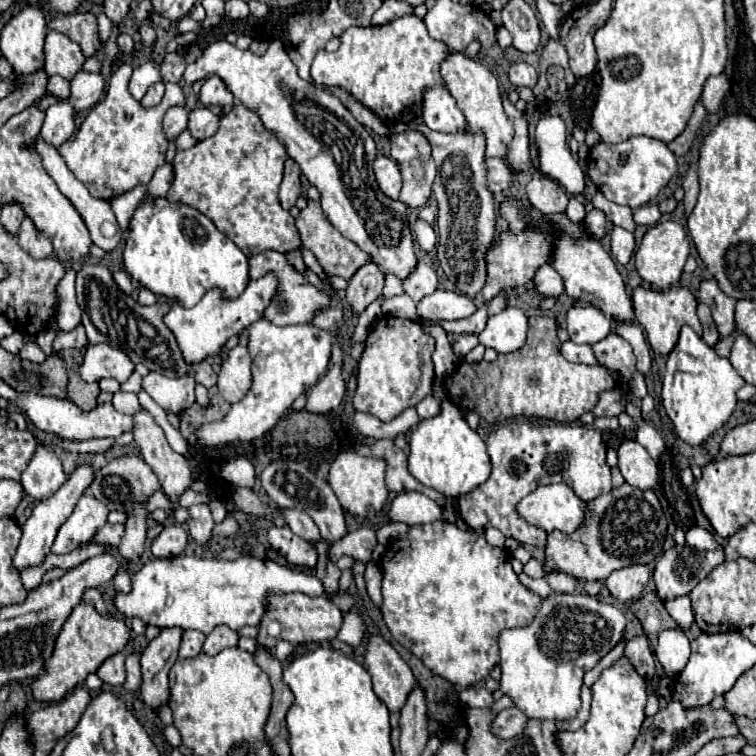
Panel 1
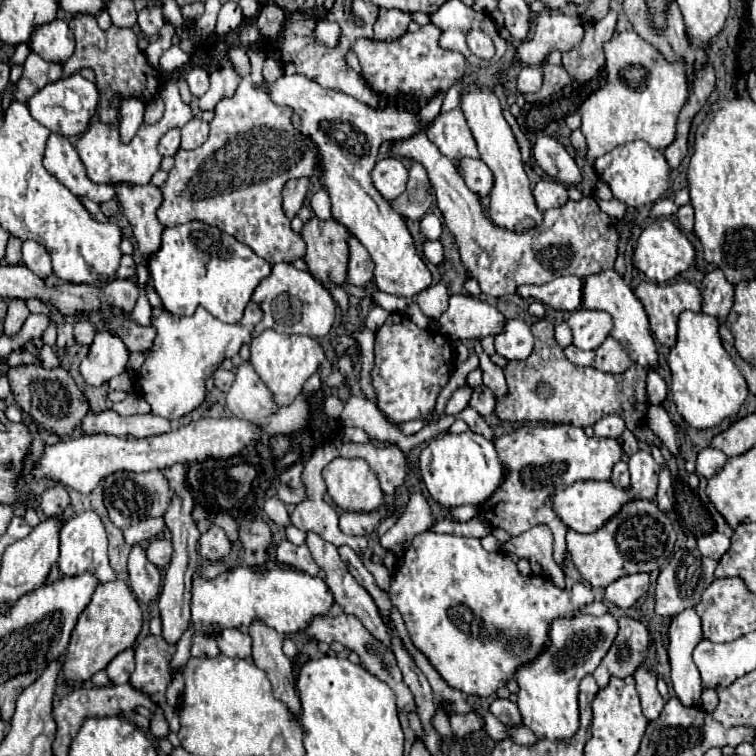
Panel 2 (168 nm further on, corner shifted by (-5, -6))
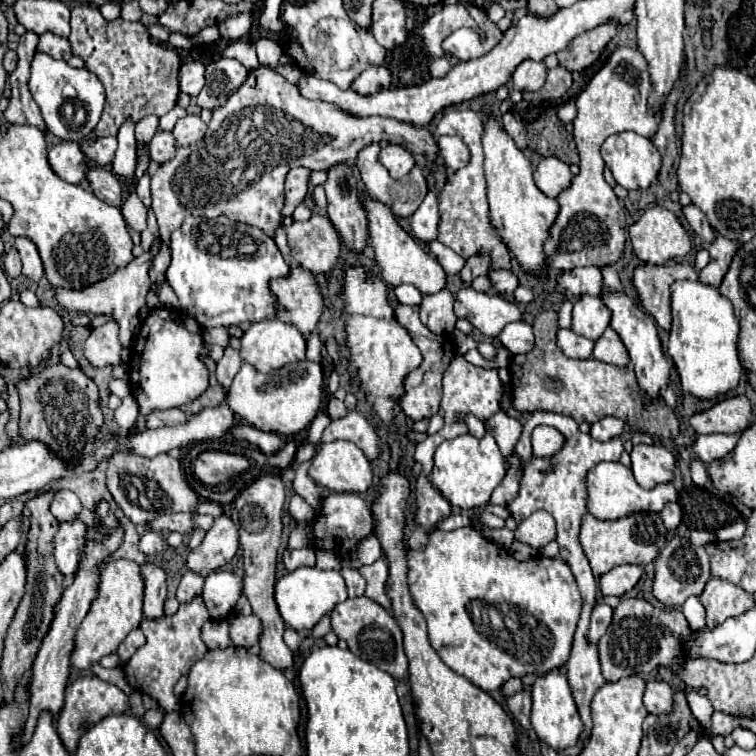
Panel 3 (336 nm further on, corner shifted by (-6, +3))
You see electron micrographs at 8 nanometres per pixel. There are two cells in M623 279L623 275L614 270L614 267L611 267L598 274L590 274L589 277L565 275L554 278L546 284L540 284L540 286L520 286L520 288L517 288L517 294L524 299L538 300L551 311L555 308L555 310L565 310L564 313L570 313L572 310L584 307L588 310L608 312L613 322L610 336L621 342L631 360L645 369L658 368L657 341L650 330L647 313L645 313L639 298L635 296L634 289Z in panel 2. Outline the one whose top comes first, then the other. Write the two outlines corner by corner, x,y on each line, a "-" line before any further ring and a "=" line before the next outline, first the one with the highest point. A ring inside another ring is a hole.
614,267
582,277
581,305
588,310
608,312
613,322
610,336
621,342
631,360
645,369
658,368
657,341
650,330
647,313
639,298
635,296
634,289
623,279
623,275
614,270
=
565,275
540,286
520,286
517,288
517,294
524,299
538,300
551,311
555,308
555,310
565,310
564,313
570,313
582,307
582,277

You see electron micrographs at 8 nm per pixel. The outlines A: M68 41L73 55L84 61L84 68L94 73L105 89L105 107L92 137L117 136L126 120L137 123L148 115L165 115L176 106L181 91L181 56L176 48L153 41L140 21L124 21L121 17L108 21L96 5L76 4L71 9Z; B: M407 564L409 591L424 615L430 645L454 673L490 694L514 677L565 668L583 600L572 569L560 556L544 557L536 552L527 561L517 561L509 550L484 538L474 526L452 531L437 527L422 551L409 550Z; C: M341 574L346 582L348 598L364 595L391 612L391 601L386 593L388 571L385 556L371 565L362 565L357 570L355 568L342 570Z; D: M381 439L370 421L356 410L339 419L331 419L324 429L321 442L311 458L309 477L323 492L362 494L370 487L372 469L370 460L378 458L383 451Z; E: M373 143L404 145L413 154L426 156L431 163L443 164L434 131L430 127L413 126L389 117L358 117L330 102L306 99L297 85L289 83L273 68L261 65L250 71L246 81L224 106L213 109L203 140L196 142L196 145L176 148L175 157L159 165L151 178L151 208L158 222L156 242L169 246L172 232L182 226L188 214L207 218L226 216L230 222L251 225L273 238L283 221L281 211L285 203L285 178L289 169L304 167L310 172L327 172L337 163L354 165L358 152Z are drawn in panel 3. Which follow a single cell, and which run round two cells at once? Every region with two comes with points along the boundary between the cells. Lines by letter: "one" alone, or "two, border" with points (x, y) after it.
A: one
B: one
C: two, border (357, 570), (365, 581), (364, 594)
D: two, border (320, 443), (337, 439), (351, 440), (369, 460)
E: one

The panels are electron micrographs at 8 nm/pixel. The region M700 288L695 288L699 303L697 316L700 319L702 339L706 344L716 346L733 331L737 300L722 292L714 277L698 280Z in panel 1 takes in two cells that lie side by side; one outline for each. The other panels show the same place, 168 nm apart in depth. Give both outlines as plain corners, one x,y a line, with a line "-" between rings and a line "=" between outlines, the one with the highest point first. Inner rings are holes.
714,277
706,280
698,280
700,288
695,288
695,296
699,302
709,306
712,318
716,323
721,339
724,339
733,331
735,325
734,314
737,300
722,292
720,285
=
699,302
697,306
697,316
701,322
702,333
700,333
700,335
704,342
711,346
718,345
721,341
721,334
712,318
709,306
703,304
703,302

